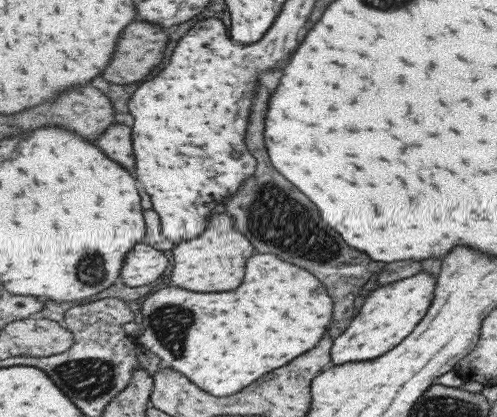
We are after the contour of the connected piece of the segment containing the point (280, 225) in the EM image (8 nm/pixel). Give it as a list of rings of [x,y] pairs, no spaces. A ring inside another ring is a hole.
[[[261,86],[261,92],[257,94],[257,108],[253,108],[253,128],[249,130],[249,148],[253,148],[253,154],[259,160],[257,180],[249,180],[245,188],[225,204],[227,210],[237,216],[237,228],[257,244],[257,252],[263,254],[277,254],[283,260],[289,260],[307,272],[313,272],[313,276],[321,276],[321,284],[333,292],[333,300],[337,300],[337,324],[329,328],[329,336],[339,336],[351,316],[353,316],[353,302],[357,292],[373,276],[371,266],[377,264],[371,262],[363,252],[357,252],[353,248],[347,248],[347,244],[339,238],[333,228],[325,228],[325,222],[321,220],[317,208],[305,198],[305,194],[291,184],[281,172],[275,170],[271,156],[267,152],[265,144],[265,118],[269,112],[269,90]],[[265,220],[265,222],[261,222]],[[347,262],[349,262],[349,290],[347,290]]]

